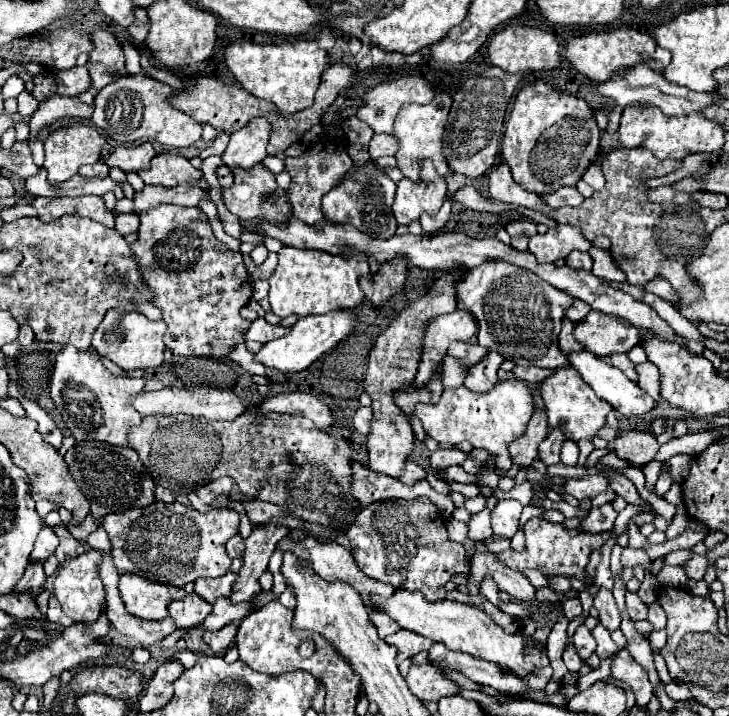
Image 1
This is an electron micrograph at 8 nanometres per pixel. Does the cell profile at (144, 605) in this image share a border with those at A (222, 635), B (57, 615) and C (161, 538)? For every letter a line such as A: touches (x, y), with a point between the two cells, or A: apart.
A: apart
B: apart
C: touches (152, 580)

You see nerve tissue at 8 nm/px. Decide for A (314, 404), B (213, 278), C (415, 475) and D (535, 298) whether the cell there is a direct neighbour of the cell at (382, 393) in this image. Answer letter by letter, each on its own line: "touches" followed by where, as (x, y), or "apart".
A: apart
B: apart
C: touches (404, 470)
D: touches (456, 288)

